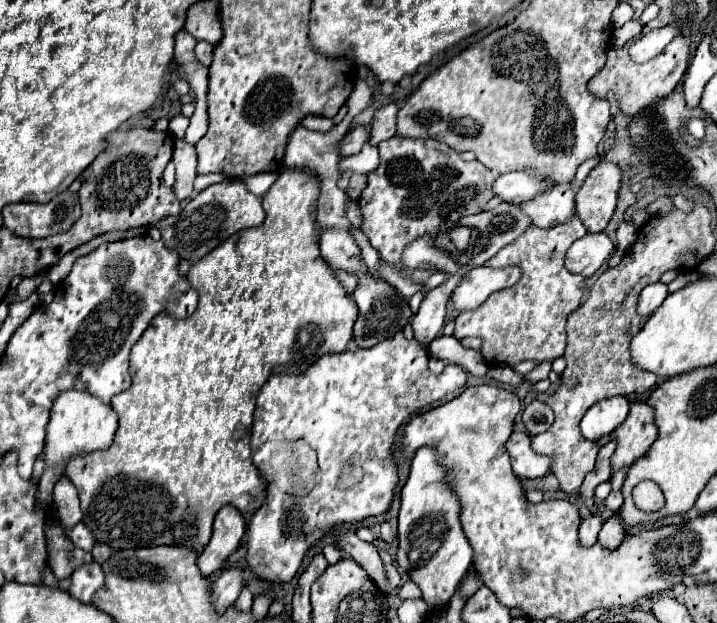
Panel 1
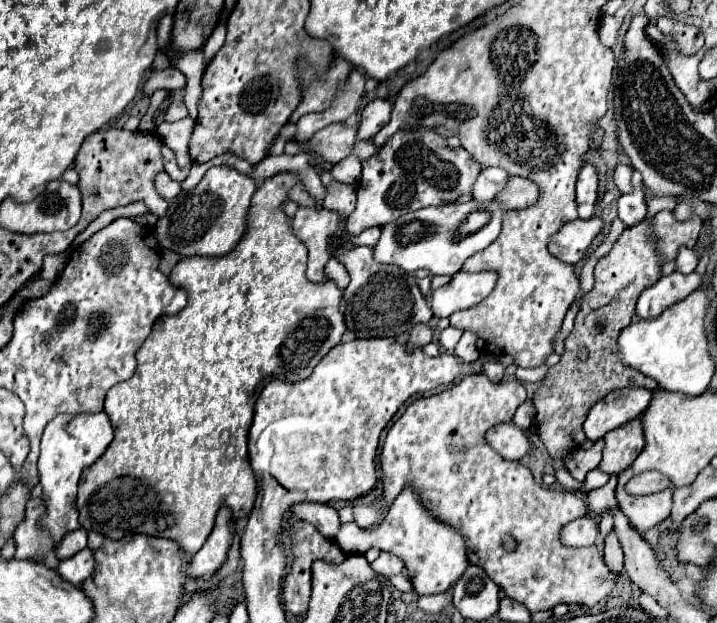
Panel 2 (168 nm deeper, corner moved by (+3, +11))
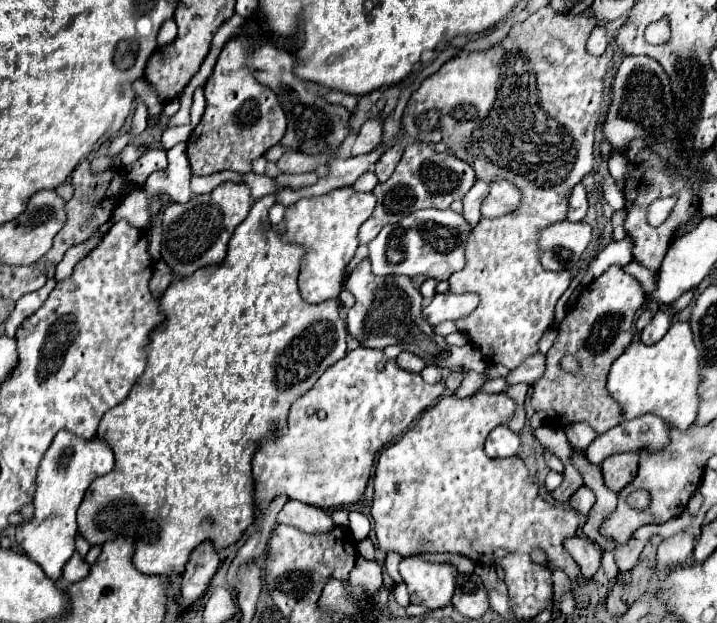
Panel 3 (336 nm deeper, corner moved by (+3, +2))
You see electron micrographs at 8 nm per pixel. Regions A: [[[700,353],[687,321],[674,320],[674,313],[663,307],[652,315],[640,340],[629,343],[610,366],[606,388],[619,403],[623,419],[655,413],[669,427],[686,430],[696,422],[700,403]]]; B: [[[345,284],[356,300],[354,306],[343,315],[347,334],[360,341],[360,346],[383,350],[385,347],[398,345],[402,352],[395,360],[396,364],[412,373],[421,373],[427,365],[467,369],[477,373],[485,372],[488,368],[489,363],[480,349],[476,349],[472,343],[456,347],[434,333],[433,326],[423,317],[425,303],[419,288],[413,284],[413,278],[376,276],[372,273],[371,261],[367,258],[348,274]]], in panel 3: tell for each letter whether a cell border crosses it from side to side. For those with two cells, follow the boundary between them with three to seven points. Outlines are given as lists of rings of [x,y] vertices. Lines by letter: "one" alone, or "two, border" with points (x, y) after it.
A: two, border (674, 320), (666, 332), (655, 342), (646, 344), (640, 340)
B: two, border (402, 351), (413, 352), (427, 364)

